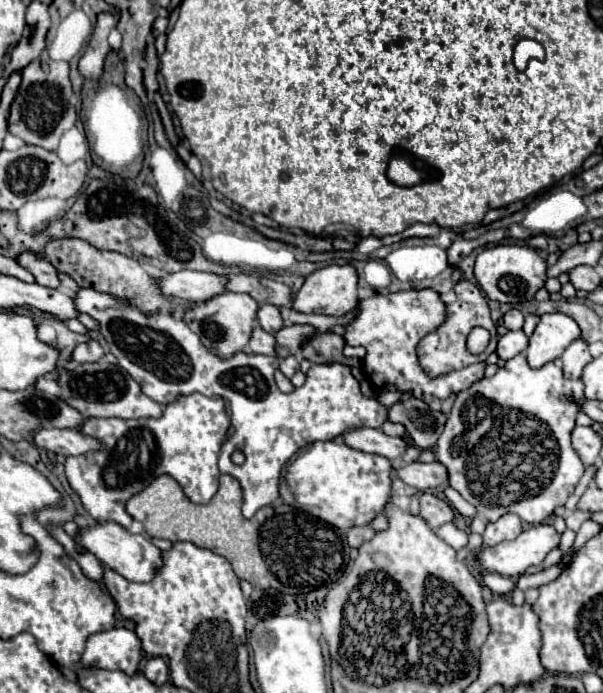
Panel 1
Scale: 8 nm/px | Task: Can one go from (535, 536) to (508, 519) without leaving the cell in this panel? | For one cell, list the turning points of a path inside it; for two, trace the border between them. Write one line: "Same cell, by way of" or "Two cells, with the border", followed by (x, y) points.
Two cells, with the border (484, 547), (496, 546), (501, 542), (517, 538), (525, 529), (525, 526)

